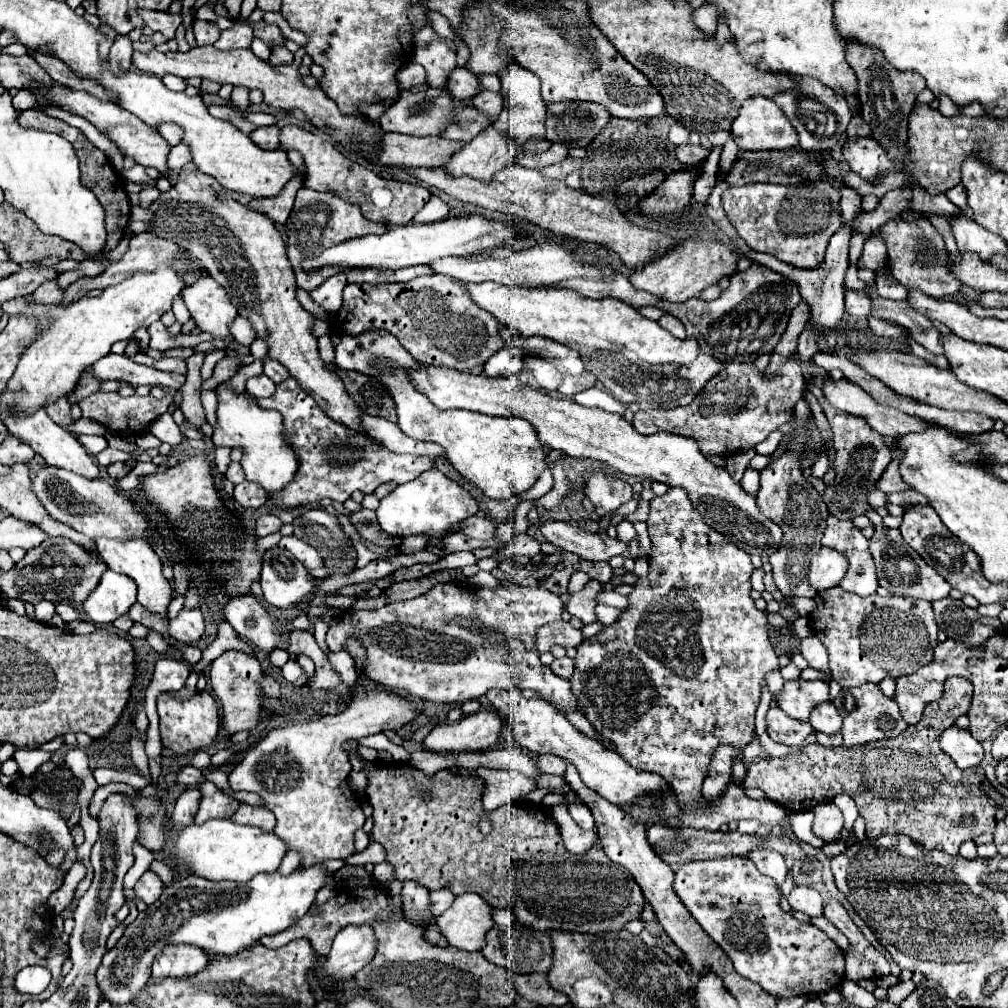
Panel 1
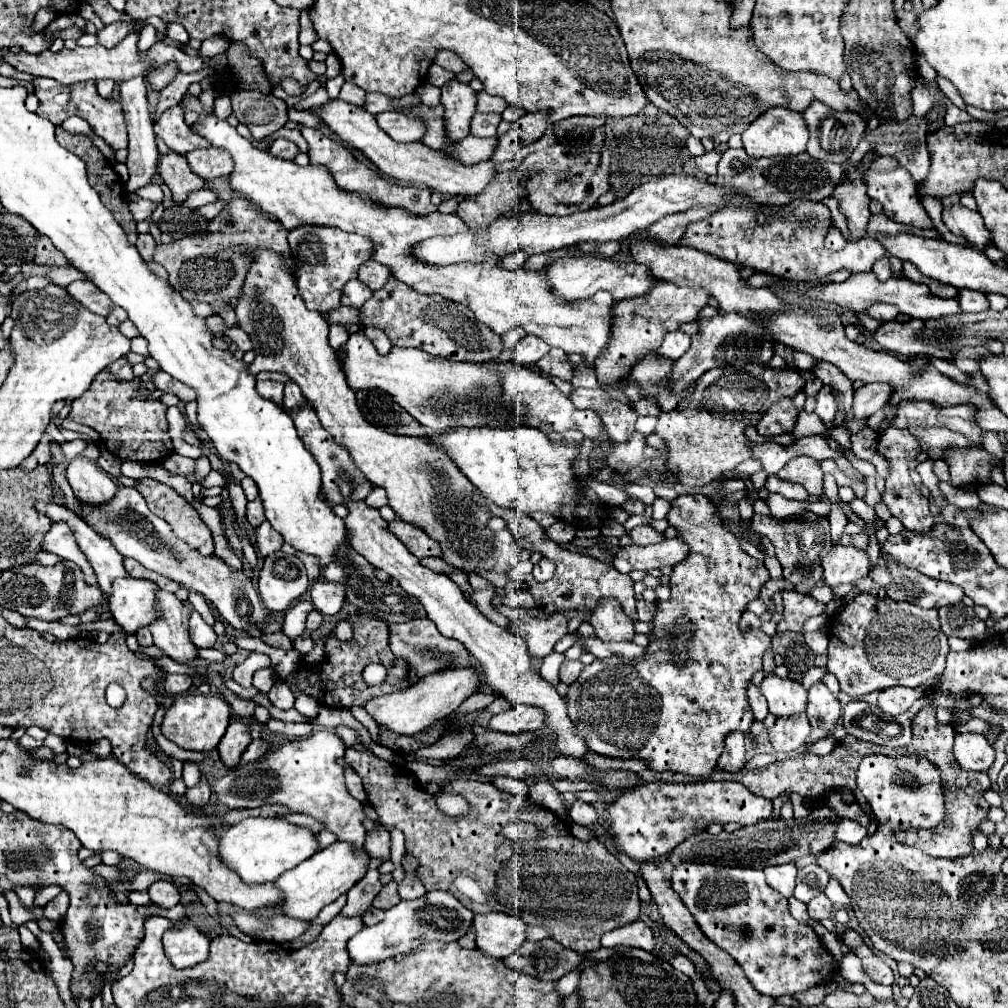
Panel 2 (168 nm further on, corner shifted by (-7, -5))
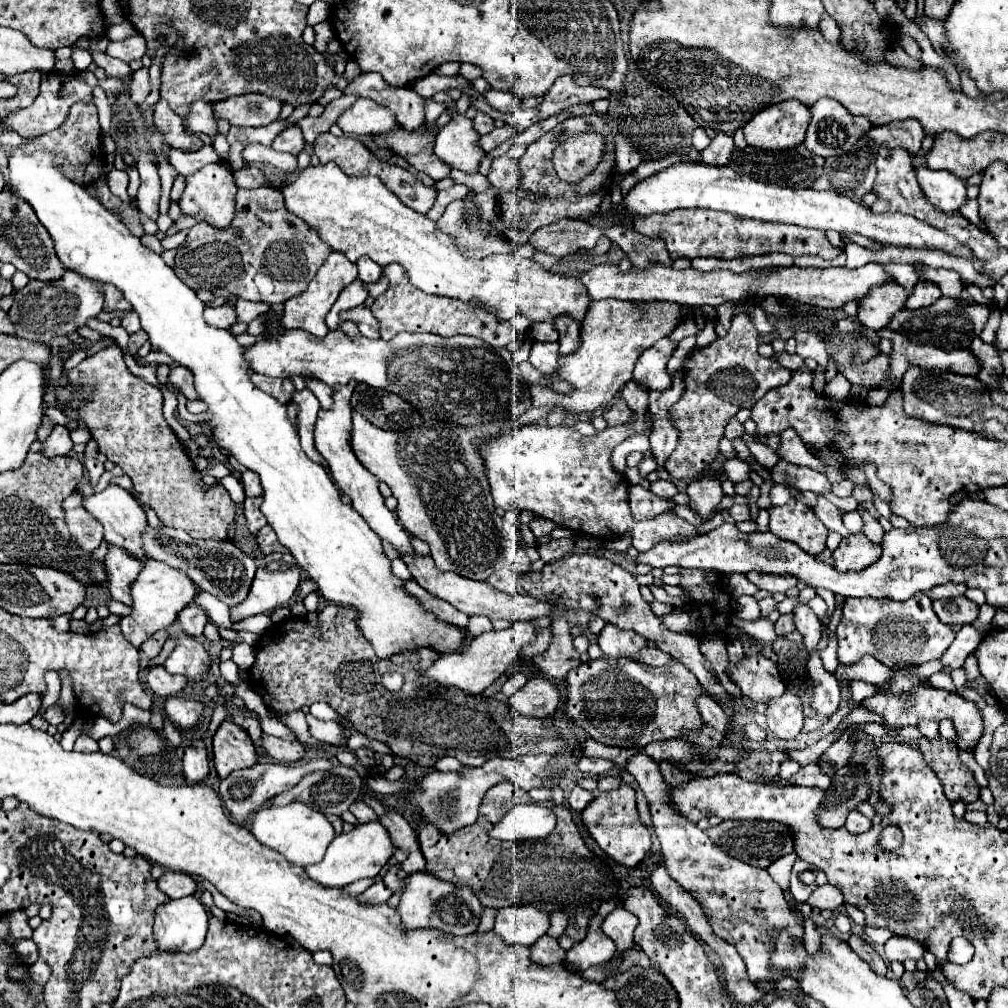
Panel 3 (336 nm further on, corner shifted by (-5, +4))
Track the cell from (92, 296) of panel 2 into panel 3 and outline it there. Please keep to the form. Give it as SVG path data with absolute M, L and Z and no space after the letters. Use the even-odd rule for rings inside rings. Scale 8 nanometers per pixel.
M104 284L104 310L112 312L112 310L130 310L130 304L124 300L122 292L112 286L112 284Z

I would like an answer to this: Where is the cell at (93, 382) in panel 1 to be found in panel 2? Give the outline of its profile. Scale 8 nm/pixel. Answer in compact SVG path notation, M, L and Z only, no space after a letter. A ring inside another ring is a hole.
M120 357L118 361L110 363L108 365L108 371L118 377L118 381L132 381L134 375L132 375L132 365L126 361L126 357Z

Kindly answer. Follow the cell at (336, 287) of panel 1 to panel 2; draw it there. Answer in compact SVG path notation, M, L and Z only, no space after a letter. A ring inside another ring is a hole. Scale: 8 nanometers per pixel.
M358 279L350 281L344 285L344 291L342 291L342 297L340 297L340 303L342 305L348 305L348 307L362 307L362 303L372 295L372 291L360 283Z

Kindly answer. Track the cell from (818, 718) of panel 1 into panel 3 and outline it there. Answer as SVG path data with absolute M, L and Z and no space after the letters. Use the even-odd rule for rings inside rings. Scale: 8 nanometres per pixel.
M818 650L810 652L808 658L808 674L814 682L814 694L812 694L812 708L822 716L832 716L840 706L840 688L834 674L828 674L822 666Z

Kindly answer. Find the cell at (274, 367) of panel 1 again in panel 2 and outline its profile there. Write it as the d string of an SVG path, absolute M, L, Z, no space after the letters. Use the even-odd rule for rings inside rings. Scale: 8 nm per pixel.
M286 381L284 383L284 407L286 409L294 409L294 407L298 407L298 405L302 405L302 393L300 393L300 389L296 387L296 383L294 381Z

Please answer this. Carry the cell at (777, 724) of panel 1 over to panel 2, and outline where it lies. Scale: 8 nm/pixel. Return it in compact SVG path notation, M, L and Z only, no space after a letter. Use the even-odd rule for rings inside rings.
M806 713L790 715L786 719L778 717L776 725L770 729L770 743L776 751L792 753L806 747L808 735L810 735L810 723L806 719Z

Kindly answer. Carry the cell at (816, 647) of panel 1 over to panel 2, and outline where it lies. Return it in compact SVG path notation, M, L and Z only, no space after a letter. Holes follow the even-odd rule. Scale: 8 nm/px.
M814 631L814 633L804 633L806 643L810 645L810 649L814 651L814 655L826 655L828 653L828 635L822 631Z

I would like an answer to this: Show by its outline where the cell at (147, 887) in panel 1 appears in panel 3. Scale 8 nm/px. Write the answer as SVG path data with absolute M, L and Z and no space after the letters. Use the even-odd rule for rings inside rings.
M164 872L158 880L158 888L168 894L172 900L178 900L178 898L184 898L184 896L190 896L196 892L198 884L192 876L184 874L184 872Z

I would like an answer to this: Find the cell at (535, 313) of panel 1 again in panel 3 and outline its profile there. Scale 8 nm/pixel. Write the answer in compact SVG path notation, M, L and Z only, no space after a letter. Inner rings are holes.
M330 162L326 166L308 166L294 182L280 184L280 190L288 212L316 228L320 238L334 250L344 252L350 262L360 256L370 256L382 268L396 262L404 266L410 282L422 292L476 302L502 320L522 314L530 322L552 320L560 314L582 322L592 302L580 280L550 274L538 262L520 254L492 254L482 260L464 258L456 250L456 242L436 230L436 222L404 206L376 176L348 176Z

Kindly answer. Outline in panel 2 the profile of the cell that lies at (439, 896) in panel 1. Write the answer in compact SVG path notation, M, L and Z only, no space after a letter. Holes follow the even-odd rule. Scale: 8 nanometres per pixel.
M428 891L422 899L400 901L386 911L384 921L364 927L354 937L348 939L348 953L356 965L374 965L396 953L410 953L414 947L426 941L458 941L472 923L474 913L470 913L454 895L446 891Z

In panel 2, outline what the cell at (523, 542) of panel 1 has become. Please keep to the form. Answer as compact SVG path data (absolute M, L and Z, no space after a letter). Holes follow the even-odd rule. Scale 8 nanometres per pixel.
M542 557L536 565L534 565L534 577L538 579L538 581L546 581L546 579L550 579L552 575L554 575L554 561L550 561L548 557Z

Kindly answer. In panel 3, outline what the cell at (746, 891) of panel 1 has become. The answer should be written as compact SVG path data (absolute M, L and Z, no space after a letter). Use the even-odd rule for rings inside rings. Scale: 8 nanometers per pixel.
M634 754L628 760L626 770L636 778L636 784L648 800L654 828L662 844L664 866L668 874L700 902L714 934L732 944L742 954L742 960L746 962L752 982L778 982L780 978L784 978L784 974L772 974L772 966L768 966L768 952L772 952L768 930L786 928L792 936L802 938L804 926L802 918L790 912L782 888L770 878L770 874L764 868L750 866L738 858L728 856L716 844L712 844L704 830L700 830L694 822L686 820L676 810L670 798L670 786L660 774L658 764L650 756Z

